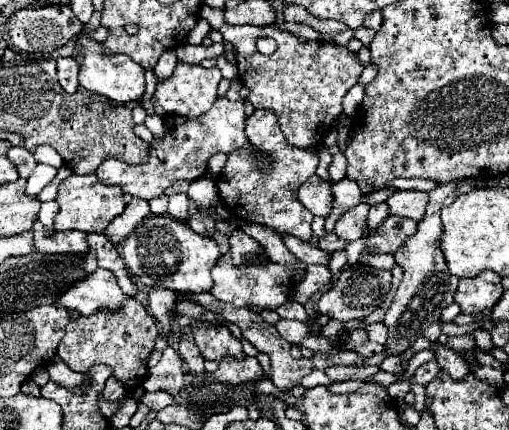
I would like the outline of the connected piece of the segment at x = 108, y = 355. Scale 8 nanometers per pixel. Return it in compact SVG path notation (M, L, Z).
M130 298L120 312L96 312L88 318L80 316L70 320L66 334L58 344L58 356L76 372L88 372L96 364L106 364L114 370L114 376L132 390L140 386L148 372L146 362L154 348L156 336L158 330L152 316L136 298Z

